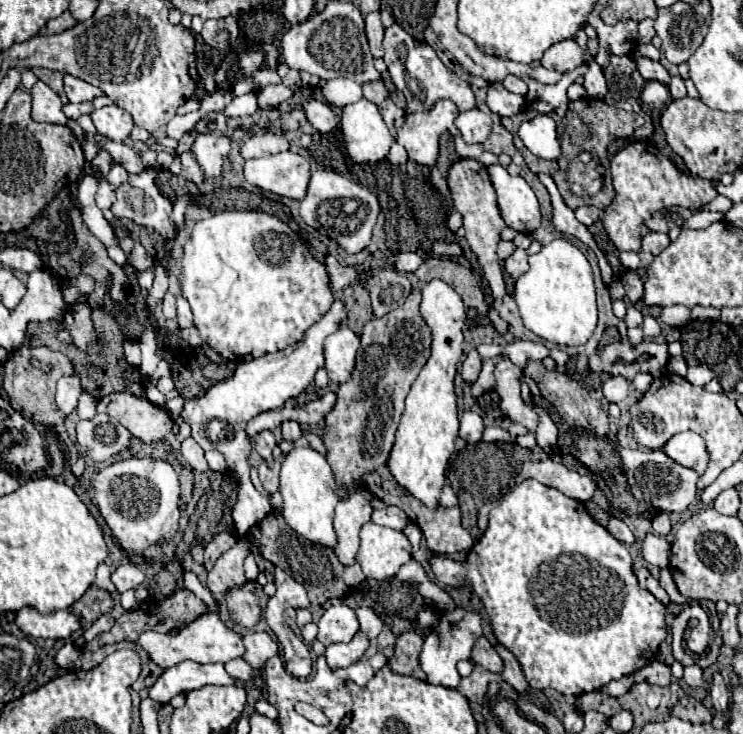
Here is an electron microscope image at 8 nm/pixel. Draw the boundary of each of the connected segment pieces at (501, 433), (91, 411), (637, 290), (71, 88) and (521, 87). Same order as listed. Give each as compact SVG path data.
M487 427L485 435L483 435L484 442L514 442L515 438L515 436L511 435L505 429L501 429L501 427Z
M87 391L81 393L81 397L79 397L79 407L77 407L81 419L91 419L91 417L97 413L97 411L95 411L95 401L97 401L97 399L95 399L91 393L87 393Z
M627 271L621 277L625 291L627 291L627 299L629 301L639 301L643 297L643 279L639 275L633 275L633 271Z
M65 75L63 77L63 83L65 83L65 93L69 97L71 103L83 103L83 101L91 101L99 95L103 95L103 91L83 79L77 79L73 75Z
M507 75L507 77L503 79L503 85L505 85L511 93L525 95L525 91L527 91L527 85L523 83L523 79L519 79L519 77L515 77L515 75Z

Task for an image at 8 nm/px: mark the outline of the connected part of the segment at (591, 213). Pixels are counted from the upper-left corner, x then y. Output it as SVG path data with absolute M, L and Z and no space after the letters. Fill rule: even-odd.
M583 205L583 207L577 207L577 209L575 209L577 219L579 219L583 225L587 225L587 227L597 221L599 213L601 213L601 211L599 211L597 207L593 207L593 205Z

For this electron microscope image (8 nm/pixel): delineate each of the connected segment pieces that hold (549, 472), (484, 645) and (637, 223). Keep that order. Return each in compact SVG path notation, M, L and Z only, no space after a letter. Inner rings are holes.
M551 459L523 463L523 469L518 473L515 482L518 485L525 479L537 479L539 483L547 487L555 487L563 495L583 503L591 501L595 491L599 489L597 481L591 475L581 475L573 469L567 469L563 463L555 463Z
M479 637L477 643L473 645L473 653L471 653L471 661L481 665L483 669L491 671L491 673L499 673L503 669L503 661L501 657L497 655L497 651L493 649L493 645L485 639L485 637Z
M635 141L611 159L611 175L615 187L613 203L601 213L607 235L619 251L641 251L641 225L659 209L677 206L699 209L713 201L719 193L711 179L695 179L679 171L671 159L661 155L651 143Z

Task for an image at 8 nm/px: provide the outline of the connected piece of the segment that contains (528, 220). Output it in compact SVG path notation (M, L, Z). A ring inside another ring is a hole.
M491 165L489 175L497 191L501 217L509 227L531 233L541 223L539 201L523 177L511 177L501 165Z

